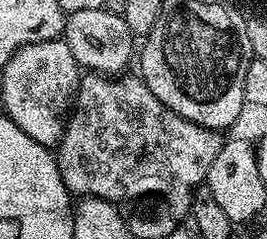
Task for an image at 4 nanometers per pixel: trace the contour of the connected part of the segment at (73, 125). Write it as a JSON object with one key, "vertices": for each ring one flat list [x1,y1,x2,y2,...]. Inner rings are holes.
{"vertices":[[100,74,82,75,81,83,77,85,77,94,73,102,73,107,68,120,65,122,65,133,61,135,61,139,55,148,59,174,69,188,70,193,76,194,78,197,98,196,104,200,109,200,112,204,121,206,124,205,124,200,137,200,140,196,158,196,169,207,171,215,188,217,193,207,195,190,205,184,207,174,211,170,211,162,215,162,215,154,219,154,223,143,222,133,212,128,203,128,187,118,175,114,175,110,163,106,163,102,159,102,159,98,155,98,155,94,151,94,151,90,145,85,144,80,138,78,136,75,133,75,134,77,129,75,121,74,116,78]]}

